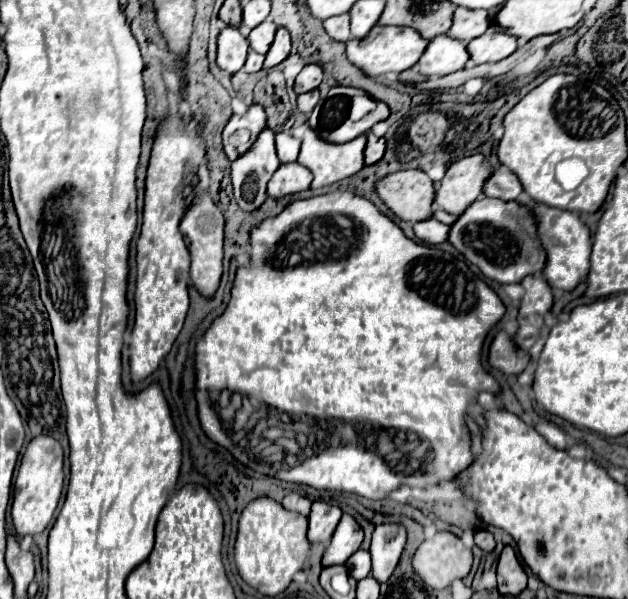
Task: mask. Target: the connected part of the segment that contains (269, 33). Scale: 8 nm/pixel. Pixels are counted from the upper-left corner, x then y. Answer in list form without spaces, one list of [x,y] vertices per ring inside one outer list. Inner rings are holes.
[[[264,22],[264,24],[256,26],[248,36],[250,48],[256,50],[258,54],[266,54],[274,40],[274,32],[276,32],[276,24],[272,24],[272,22]]]

